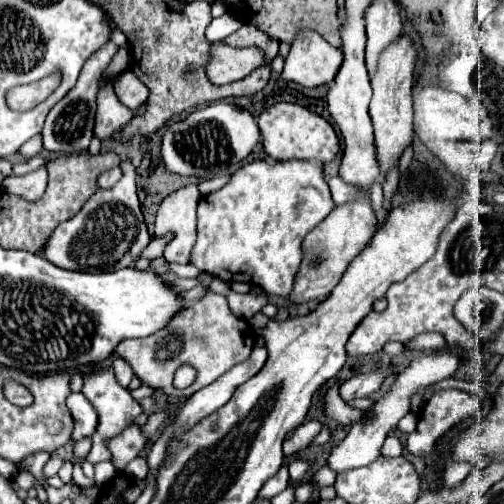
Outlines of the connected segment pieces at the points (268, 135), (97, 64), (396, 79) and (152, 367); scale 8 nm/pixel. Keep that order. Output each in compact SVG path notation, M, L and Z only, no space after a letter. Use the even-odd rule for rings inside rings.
M274 104L264 110L258 118L258 126L262 132L262 144L268 156L274 160L316 160L320 164L328 164L340 152L340 138L334 132L332 124L322 116L302 108L298 104Z
M108 40L108 44L104 44L104 48L100 48L96 54L92 54L82 72L80 78L76 82L76 86L72 88L72 92L68 92L68 96L64 96L48 114L46 124L44 124L44 148L50 152L62 152L62 154L74 154L74 152L84 152L88 150L88 144L92 140L92 130L94 130L94 114L96 114L96 92L100 88L100 74L104 72L104 68L110 64L112 56L116 54L118 46L114 42Z
M402 34L400 40L396 40L396 44L390 44L378 60L378 70L376 76L372 76L372 88L374 88L374 96L370 102L370 118L374 124L374 136L376 136L376 152L378 152L378 160L382 166L382 178L378 182L384 180L386 170L390 166L396 164L396 160L402 156L404 148L412 142L412 84L414 84L414 66L416 66L416 48L412 44L412 40Z
M208 292L200 302L176 314L176 318L168 326L168 332L164 330L148 338L122 340L114 354L126 360L132 366L134 376L138 376L142 384L150 386L152 390L162 390L166 396L172 398L188 398L196 390L220 378L232 366L244 362L250 356L254 342L256 342L256 332L248 326L246 320L236 318L230 312L226 298ZM180 364L192 364L198 370L198 378L188 390L176 390L172 386L174 372Z

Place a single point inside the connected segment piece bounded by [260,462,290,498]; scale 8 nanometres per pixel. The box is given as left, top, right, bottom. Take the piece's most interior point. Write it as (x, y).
(279, 481)

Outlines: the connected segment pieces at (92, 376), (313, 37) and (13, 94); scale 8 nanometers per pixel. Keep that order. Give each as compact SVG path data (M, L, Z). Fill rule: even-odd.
M96 368L90 374L84 374L84 386L82 386L82 394L86 396L86 400L94 406L94 410L98 412L98 428L92 434L92 450L86 456L86 460L90 462L102 462L102 460L112 461L112 456L108 452L108 448L104 446L112 436L118 436L126 426L130 426L134 422L134 418L138 414L142 414L142 406L130 396L130 392L126 388L122 388L116 378L114 378L114 370L108 368Z
M304 30L290 48L282 78L306 88L318 88L336 78L340 64L342 52L338 48L330 46L320 34Z
M56 74L44 76L42 80L36 80L36 82L26 84L26 86L16 86L6 96L8 108L18 110L18 112L32 110L32 108L36 108L38 102L48 98L58 86L60 86L60 76L56 76Z

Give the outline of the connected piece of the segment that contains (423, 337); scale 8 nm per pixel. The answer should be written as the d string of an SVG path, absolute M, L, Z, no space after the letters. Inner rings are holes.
M423 333L409 340L405 347L413 351L439 351L445 345L446 341L440 333Z

